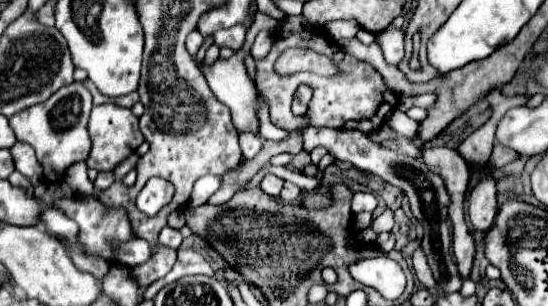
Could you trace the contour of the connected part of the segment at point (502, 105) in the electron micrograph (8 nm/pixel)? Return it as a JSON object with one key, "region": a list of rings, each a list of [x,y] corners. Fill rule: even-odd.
{"region":[[[492,91],[488,97],[484,97],[490,107],[492,107],[492,117],[496,123],[500,123],[500,117],[510,109],[510,107],[516,107],[516,105],[526,105],[530,101],[528,95],[514,95],[514,97],[504,97],[500,95],[500,91]]]}

